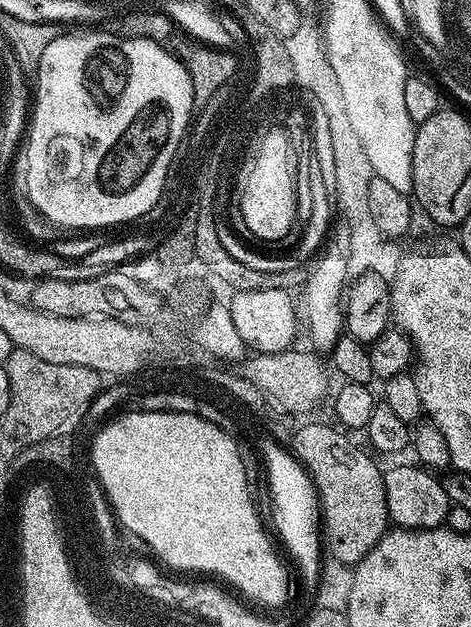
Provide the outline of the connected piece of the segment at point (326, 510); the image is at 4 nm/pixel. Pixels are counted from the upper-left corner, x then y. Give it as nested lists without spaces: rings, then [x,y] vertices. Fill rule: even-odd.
[[[304,424],[290,443],[303,464],[320,499],[322,539],[327,555],[345,565],[356,565],[389,531],[386,486],[381,465],[376,465],[339,427]],[[332,427],[332,428],[331,428]],[[344,435],[344,436],[343,436]]]

